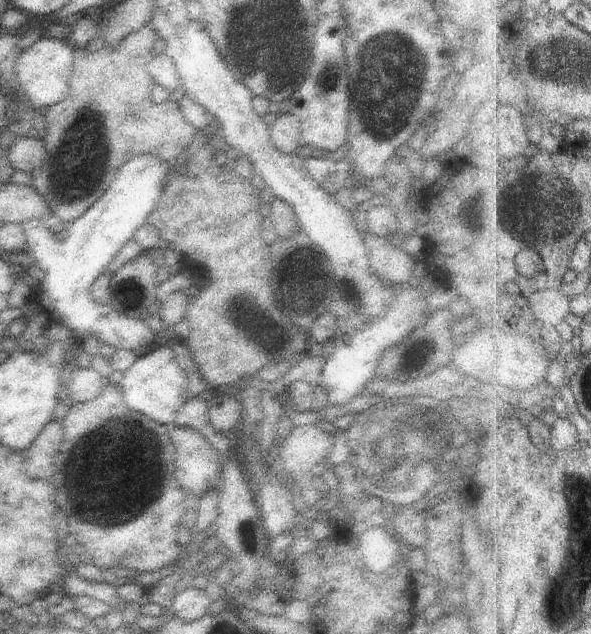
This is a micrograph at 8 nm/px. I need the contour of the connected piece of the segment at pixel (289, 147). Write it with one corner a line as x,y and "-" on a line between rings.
278,113
276,120
269,125
269,139
273,147
276,147
281,153
292,154
301,144
301,128
297,118
292,113

